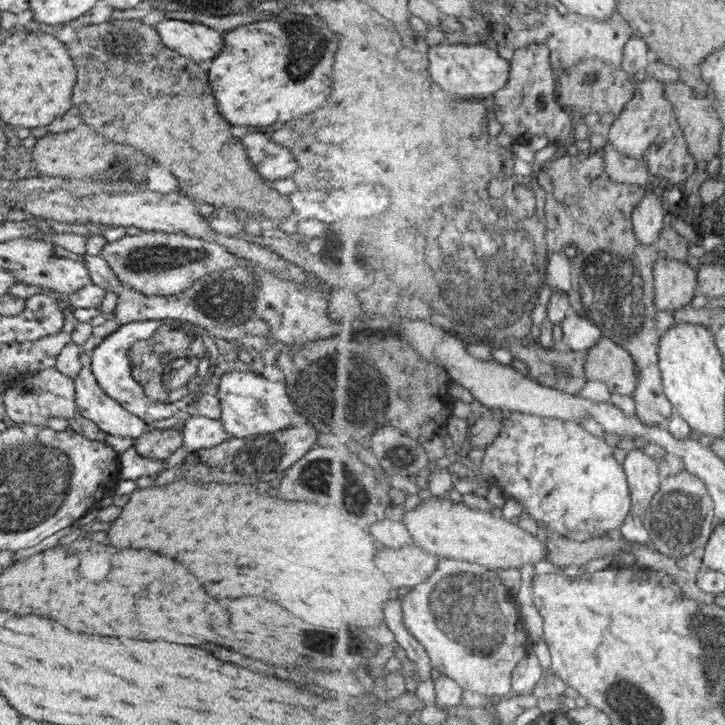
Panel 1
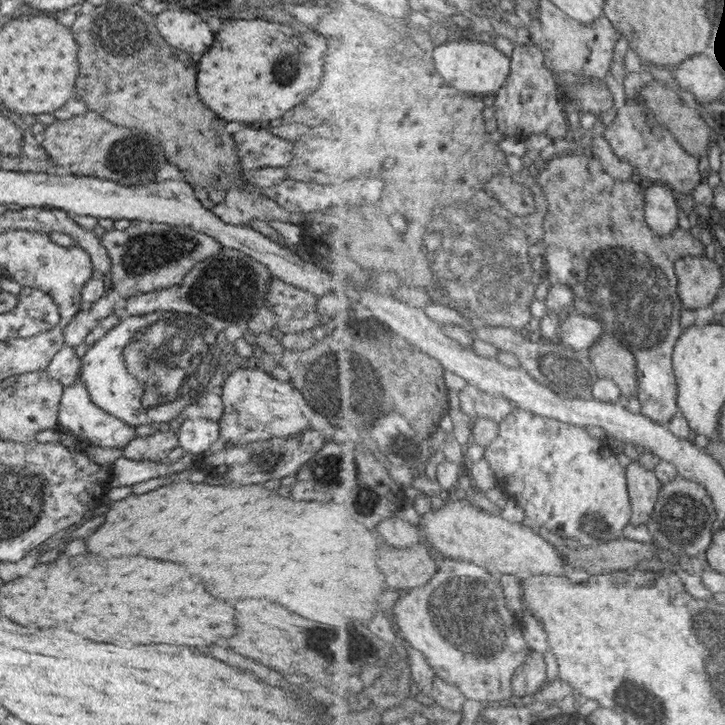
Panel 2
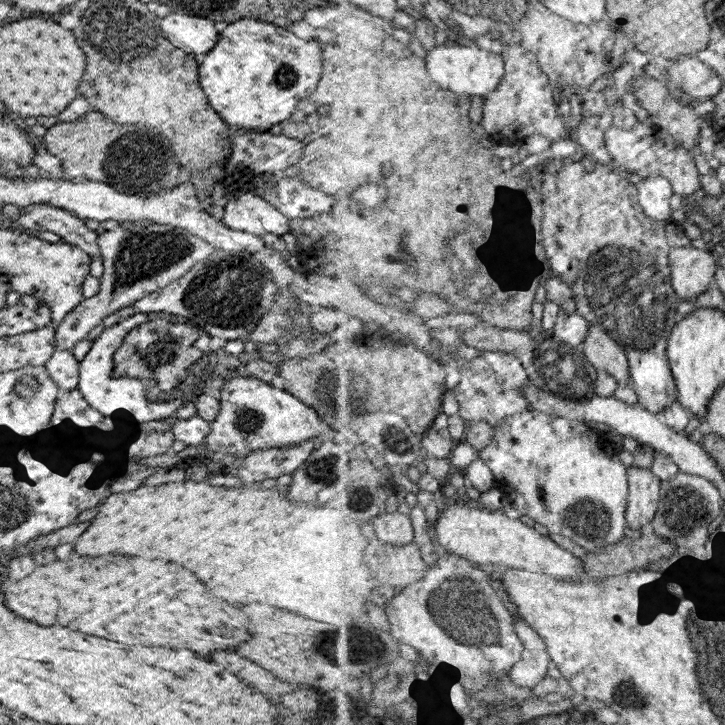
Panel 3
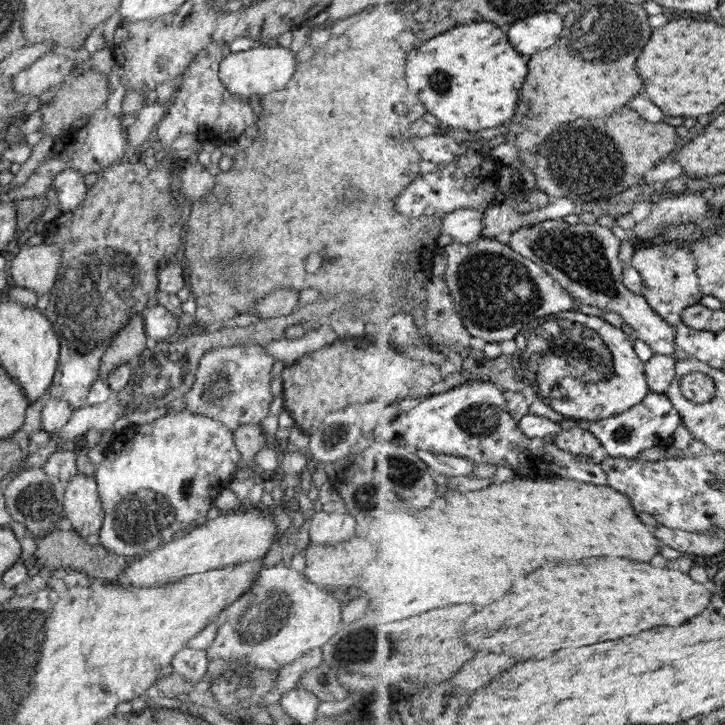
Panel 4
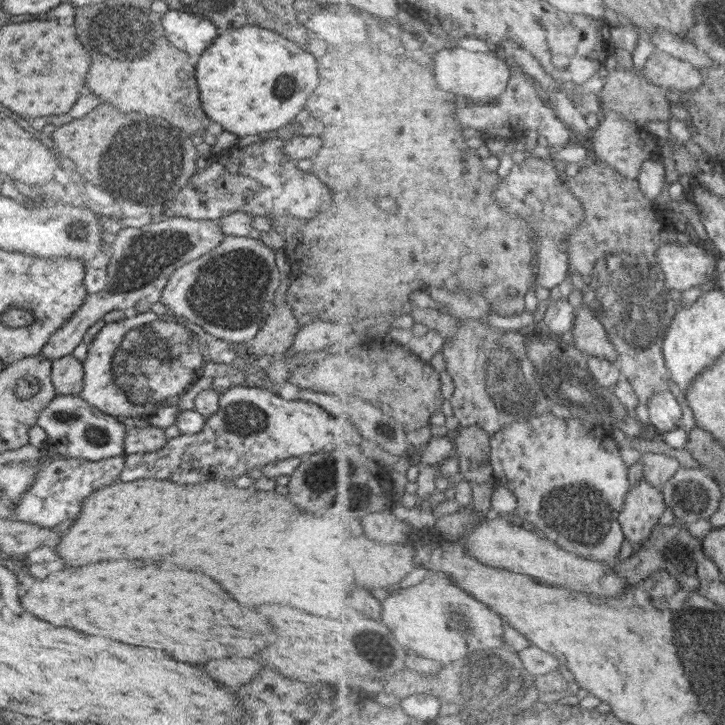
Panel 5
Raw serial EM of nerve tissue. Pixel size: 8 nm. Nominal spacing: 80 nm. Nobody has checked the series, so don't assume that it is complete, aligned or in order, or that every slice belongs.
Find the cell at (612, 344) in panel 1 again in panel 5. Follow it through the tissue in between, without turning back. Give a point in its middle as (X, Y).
(590, 336)

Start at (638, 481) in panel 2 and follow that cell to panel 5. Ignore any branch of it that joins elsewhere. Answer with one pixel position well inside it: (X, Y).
(645, 505)

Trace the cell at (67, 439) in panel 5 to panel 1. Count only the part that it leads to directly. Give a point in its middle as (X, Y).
(92, 403)

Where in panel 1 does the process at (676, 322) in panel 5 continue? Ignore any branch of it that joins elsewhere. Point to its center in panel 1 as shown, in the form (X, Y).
(696, 384)

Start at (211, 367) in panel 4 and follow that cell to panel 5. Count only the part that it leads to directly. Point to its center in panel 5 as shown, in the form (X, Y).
(496, 384)

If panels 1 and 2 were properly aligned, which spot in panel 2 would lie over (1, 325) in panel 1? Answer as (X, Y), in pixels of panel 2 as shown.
(1, 324)

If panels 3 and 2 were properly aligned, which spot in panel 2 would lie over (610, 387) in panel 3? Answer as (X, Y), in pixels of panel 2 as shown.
(612, 391)

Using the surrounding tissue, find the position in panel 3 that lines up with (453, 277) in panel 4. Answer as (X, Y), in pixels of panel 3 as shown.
(271, 277)

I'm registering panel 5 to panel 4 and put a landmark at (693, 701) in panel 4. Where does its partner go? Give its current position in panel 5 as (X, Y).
(31, 701)

